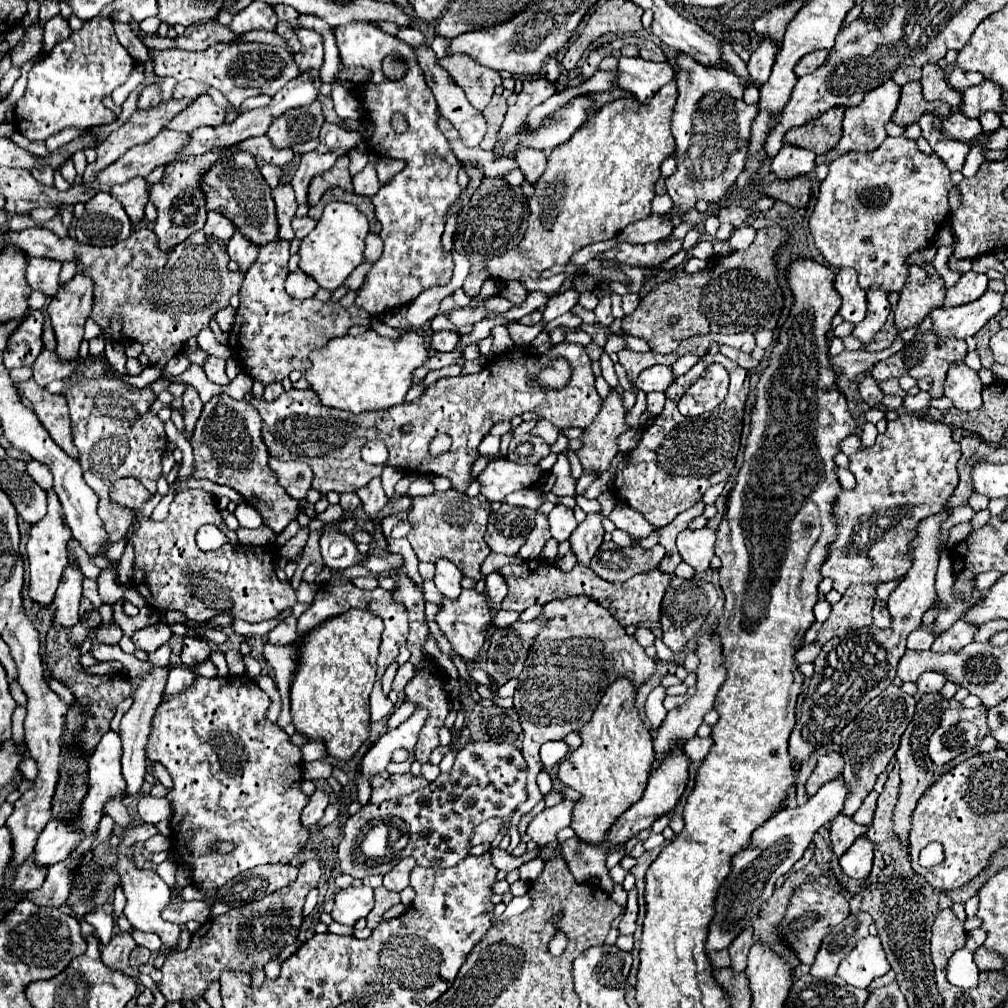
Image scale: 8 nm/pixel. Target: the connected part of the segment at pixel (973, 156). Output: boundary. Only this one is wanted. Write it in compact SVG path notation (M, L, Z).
M972 146L970 154L968 154L968 158L966 158L966 164L964 164L964 168L962 168L962 174L964 174L966 178L970 178L970 176L974 176L974 174L978 172L980 164L984 162L982 152L984 152L982 146Z

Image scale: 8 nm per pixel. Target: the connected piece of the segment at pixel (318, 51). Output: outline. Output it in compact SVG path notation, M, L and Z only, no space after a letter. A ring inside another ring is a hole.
M300 28L298 38L302 42L302 50L294 56L300 72L306 70L320 70L322 62L324 62L324 54L322 54L322 40L318 32L308 32L306 28Z

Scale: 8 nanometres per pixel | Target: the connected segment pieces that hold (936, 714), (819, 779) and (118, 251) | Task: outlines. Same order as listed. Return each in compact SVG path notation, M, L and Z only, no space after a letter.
M924 694L922 700L916 704L914 718L908 724L908 728L900 740L900 748L896 752L896 760L900 764L900 796L898 796L898 804L894 808L892 822L894 822L894 834L898 836L898 842L902 844L902 848L908 848L908 834L912 828L912 812L914 812L920 796L934 784L934 764L928 756L926 742L932 736L932 732L938 728L940 718L946 708L948 708L948 700L944 700L940 694Z
M828 752L818 760L818 766L814 768L812 776L806 782L806 794L812 796L814 792L820 790L820 786L824 786L830 780L840 778L844 768L844 758L838 752Z
M28 228L22 232L8 232L6 234L6 244L14 244L22 248L28 256L36 258L54 258L60 262L76 262L76 270L84 272L94 284L94 304L90 318L98 326L102 326L106 332L110 332L110 316L120 314L124 318L124 328L122 334L130 340L138 340L144 346L144 354L150 360L150 366L164 368L166 362L182 352L184 342L188 336L198 336L200 330L204 330L210 324L210 318L228 306L230 296L238 294L240 284L244 280L242 272L230 272L228 270L228 252L226 244L222 240L216 240L212 236L206 236L204 232L194 232L188 240L178 244L172 252L164 254L156 248L156 236L152 230L134 230L130 238L124 242L118 242L114 246L88 246L74 242L70 236L68 238L58 238L54 232L44 230L44 228Z

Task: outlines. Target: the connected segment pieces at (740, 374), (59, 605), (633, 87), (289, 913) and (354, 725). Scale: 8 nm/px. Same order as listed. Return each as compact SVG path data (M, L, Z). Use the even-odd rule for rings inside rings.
M717 353L706 354L702 360L684 376L680 376L666 392L666 406L660 416L644 430L642 440L630 452L628 466L616 474L614 492L630 508L636 508L640 514L648 516L648 522L656 528L670 524L680 512L694 506L704 492L726 480L736 464L740 450L740 434L744 420L744 406L750 392L750 374L740 368L736 362ZM712 362L720 362L730 374L730 392L726 400L716 408L716 416L710 418L686 418L678 412L678 402L672 396L682 396L692 382L702 376L703 371Z
M68 566L62 574L60 586L54 596L54 624L60 628L72 628L78 624L78 606L82 598L82 572L78 566Z
M618 56L616 88L634 94L640 102L650 102L652 96L668 84L676 72L670 62L648 62L642 58Z
M306 860L304 864L300 864L298 868L298 878L294 880L294 884L288 884L272 894L268 894L264 900L260 902L252 902L240 908L232 908L228 914L218 916L218 918L210 918L208 922L204 922L194 934L192 934L192 944L188 950L184 952L172 952L168 956L168 960L162 966L162 982L158 984L158 990L164 994L166 1000L182 1000L182 998L202 998L204 990L218 980L222 970L240 970L240 972L252 972L252 968L264 968L264 964L272 958L278 956L278 952L284 950L284 946L288 942L294 940L300 924L302 924L302 906L306 900L306 894L318 886L320 880L320 864L316 860Z
M348 610L314 628L300 644L300 664L292 682L292 724L296 732L322 740L326 754L350 760L370 736L370 692L376 676L382 620L366 610Z

